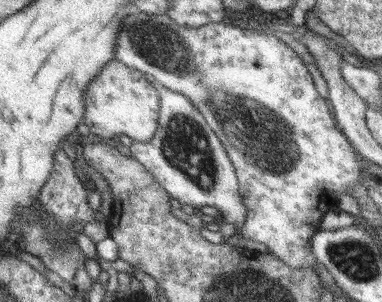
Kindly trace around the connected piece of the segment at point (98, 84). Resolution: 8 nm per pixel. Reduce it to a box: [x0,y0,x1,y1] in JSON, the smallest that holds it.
[83,58,160,143]

